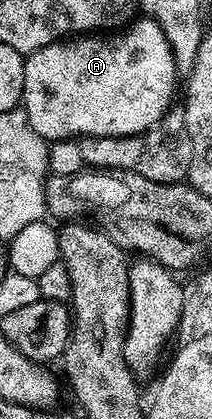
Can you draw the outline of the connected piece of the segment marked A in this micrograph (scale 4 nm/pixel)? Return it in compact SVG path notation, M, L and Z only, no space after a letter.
M149 18L135 19L125 30L119 31L117 34L106 34L101 40L98 34L82 34L77 38L63 38L61 40L53 40L48 46L44 46L40 50L29 53L25 57L26 65L24 66L24 90L22 91L21 107L26 113L28 122L32 126L32 130L36 130L36 134L40 134L47 142L56 140L68 140L84 136L135 136L140 132L145 132L157 125L162 117L170 111L174 96L174 83L180 80L178 65L174 62L174 52L170 48L168 38L164 38L164 30L160 30L160 26L155 20Z

